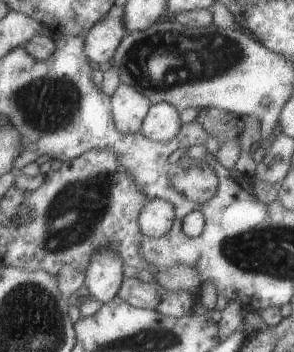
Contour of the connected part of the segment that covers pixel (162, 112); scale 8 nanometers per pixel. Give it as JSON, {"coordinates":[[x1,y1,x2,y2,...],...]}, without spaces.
{"coordinates":[[159,103,153,106,142,134,154,141,170,142,182,132,183,126,182,114,176,106]]}

